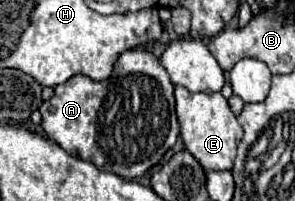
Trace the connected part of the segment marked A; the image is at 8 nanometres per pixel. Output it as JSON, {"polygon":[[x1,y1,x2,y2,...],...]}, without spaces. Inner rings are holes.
{"polygon":[[132,49,122,53,108,81,90,81,86,75,72,75,54,91,54,97,40,107,46,135,66,153,122,179,144,175,178,139,174,85,158,57,148,51]]}

